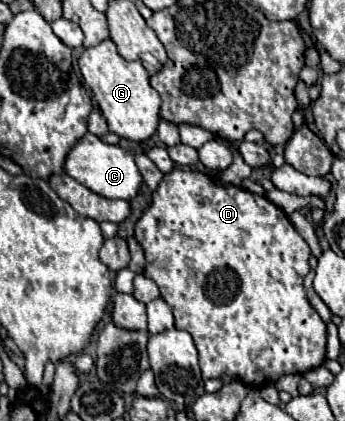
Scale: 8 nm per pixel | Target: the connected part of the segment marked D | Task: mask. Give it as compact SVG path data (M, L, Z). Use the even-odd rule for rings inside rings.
M174 169L172 173L164 175L164 179L160 181L158 189L152 195L152 205L150 209L138 219L136 227L134 227L134 235L138 239L138 243L144 249L146 255L146 269L144 275L148 279L152 279L158 289L160 289L160 297L172 307L174 311L174 325L176 329L188 331L194 339L194 345L198 349L198 357L200 357L200 369L202 369L202 379L222 379L224 385L232 383L232 381L240 381L248 387L254 389L262 389L274 381L278 381L282 375L304 375L310 369L316 369L324 363L326 359L326 323L320 319L320 315L312 309L312 305L306 299L302 281L306 277L306 273L310 271L308 267L308 257L310 257L310 247L308 243L302 239L302 235L294 229L294 225L290 223L288 215L276 207L274 203L270 203L266 197L262 195L254 195L242 187L222 187L216 185L208 173L200 173L200 171L182 171L182 169Z

